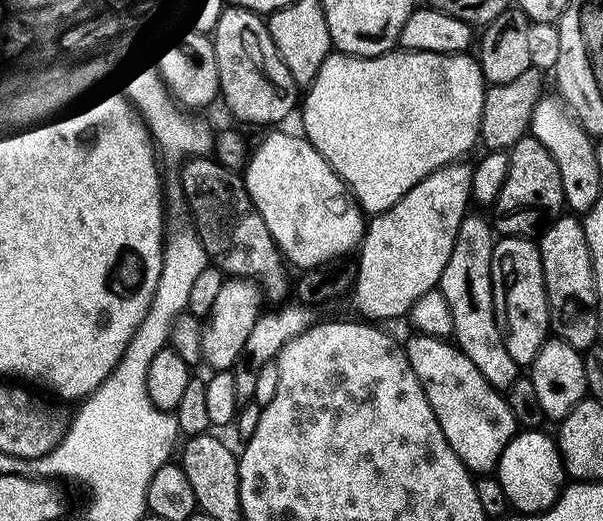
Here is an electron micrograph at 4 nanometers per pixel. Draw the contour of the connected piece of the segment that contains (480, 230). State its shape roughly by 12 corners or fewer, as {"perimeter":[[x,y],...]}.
{"perimeter":[[464,216],[438,290],[454,342],[507,389],[518,365],[492,296],[494,228]]}

